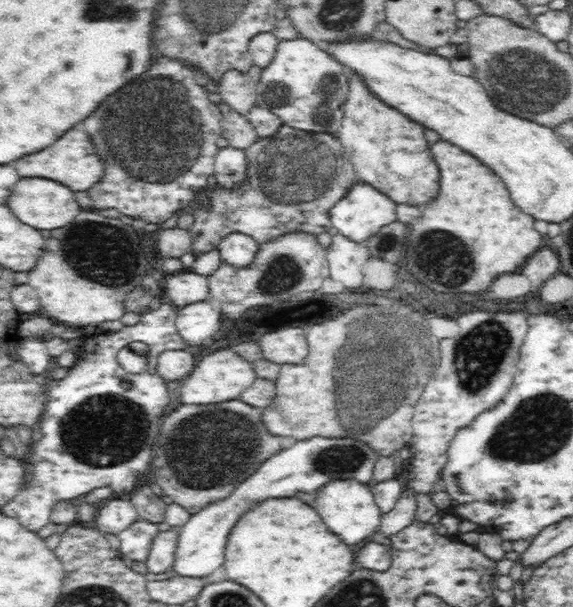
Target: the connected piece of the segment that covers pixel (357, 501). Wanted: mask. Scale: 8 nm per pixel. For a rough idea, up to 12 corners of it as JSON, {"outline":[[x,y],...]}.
{"outline":[[334,480],[314,509],[344,545],[379,530],[380,512],[367,484]]}

